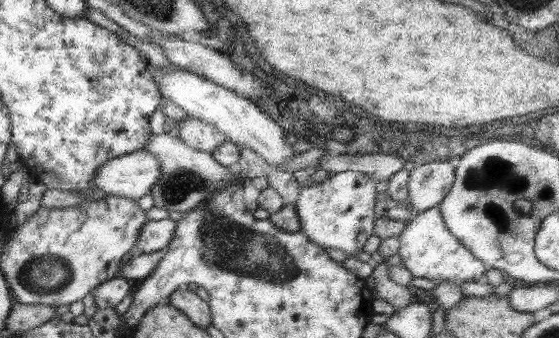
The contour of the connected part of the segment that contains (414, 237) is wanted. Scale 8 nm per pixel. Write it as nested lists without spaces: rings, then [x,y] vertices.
[[[438,206],[416,212],[413,220],[407,221],[397,239],[400,243],[398,254],[401,265],[410,271],[412,277],[423,277],[439,282],[484,280],[487,265],[475,259],[453,237],[443,223]]]

